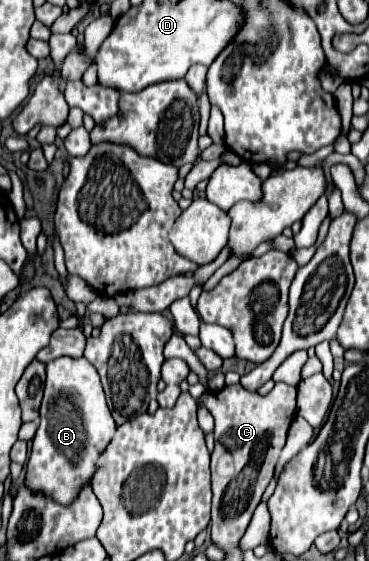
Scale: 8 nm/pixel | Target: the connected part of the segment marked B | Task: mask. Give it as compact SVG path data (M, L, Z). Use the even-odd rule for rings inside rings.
M57 357L47 363L41 423L33 437L33 451L27 461L25 487L51 495L55 503L71 503L83 483L91 483L99 455L115 437L117 423L107 407L99 373L87 359Z

